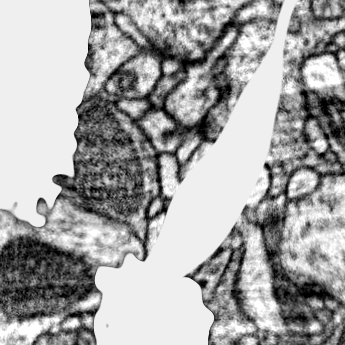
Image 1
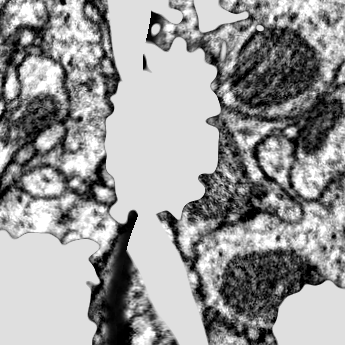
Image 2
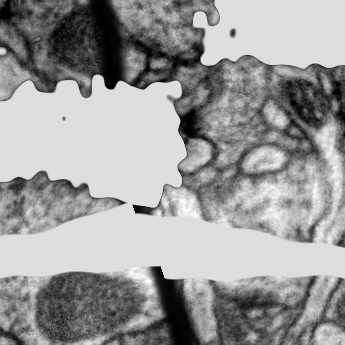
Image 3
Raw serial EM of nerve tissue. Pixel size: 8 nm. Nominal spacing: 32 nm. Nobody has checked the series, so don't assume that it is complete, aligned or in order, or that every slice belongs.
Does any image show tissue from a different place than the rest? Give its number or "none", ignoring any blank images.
none

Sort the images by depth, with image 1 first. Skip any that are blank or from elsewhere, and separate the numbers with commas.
1, 3, 2

